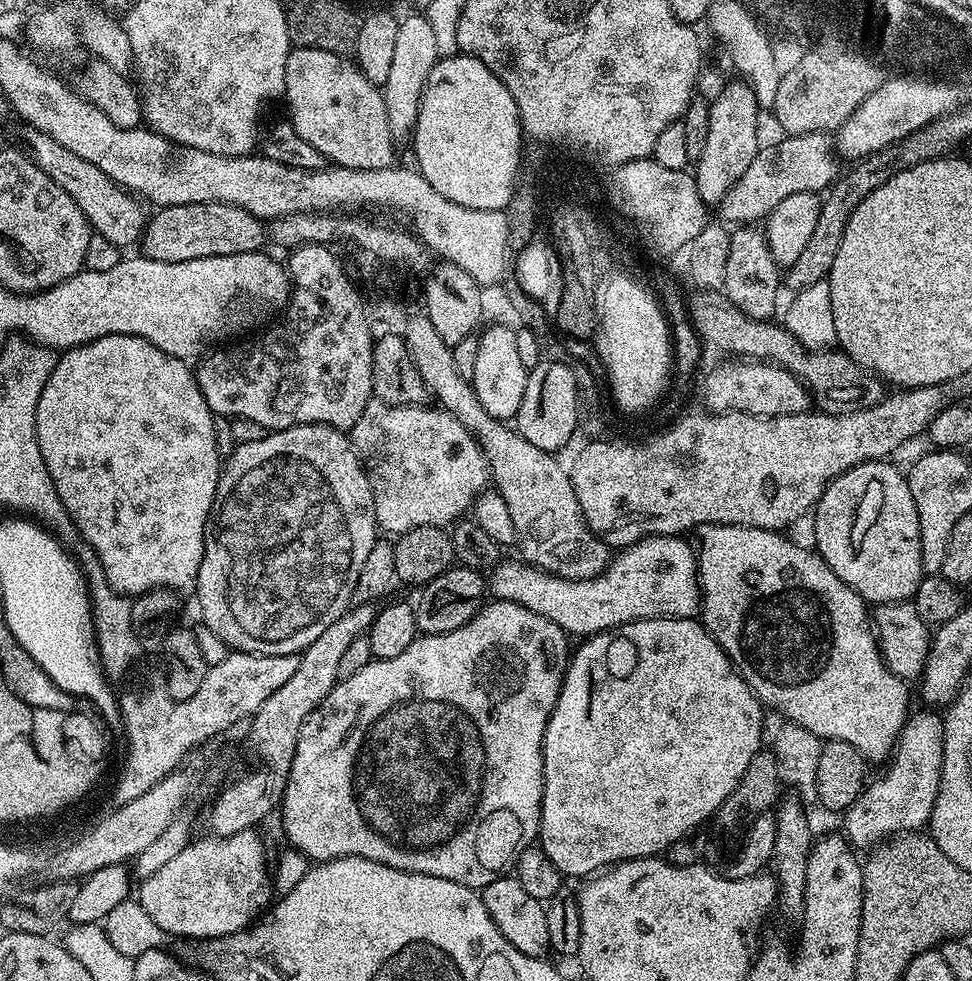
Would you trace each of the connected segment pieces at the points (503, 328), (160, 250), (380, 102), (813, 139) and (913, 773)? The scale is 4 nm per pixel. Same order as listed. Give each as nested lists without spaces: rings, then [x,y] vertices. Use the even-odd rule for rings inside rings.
[[[493,323],[482,332],[479,333],[480,341],[476,344],[476,356],[471,357],[470,383],[478,402],[482,402],[482,410],[486,410],[486,414],[495,420],[508,422],[515,417],[518,406],[522,406],[522,394],[526,394],[530,370],[522,366],[516,333],[509,325]]]
[[[183,204],[160,208],[147,217],[142,252],[158,262],[186,262],[226,254],[259,252],[266,244],[266,228],[259,216],[233,204]]]
[[[293,47],[288,53],[286,78],[284,79],[284,91],[282,96],[283,99],[288,99],[287,119],[294,126],[294,130],[298,130],[298,134],[302,134],[302,138],[306,138],[306,142],[310,142],[310,146],[314,146],[314,150],[321,152],[322,155],[324,155],[325,161],[331,162],[333,165],[341,168],[357,168],[358,170],[374,170],[375,168],[393,167],[394,160],[392,160],[392,155],[395,154],[397,145],[392,139],[390,122],[386,118],[384,93],[379,87],[377,87],[377,85],[371,84],[371,82],[366,78],[366,74],[362,74],[351,59],[339,56],[333,52],[327,52],[326,50],[318,50],[317,48]]]
[[[827,131],[808,133],[802,136],[786,136],[784,140],[770,146],[763,145],[744,175],[728,192],[725,209],[734,210],[738,206],[750,222],[765,219],[775,206],[796,193],[808,193],[827,190],[836,183],[841,175],[841,161],[838,159],[834,140]]]
[[[913,711],[909,715],[885,772],[873,784],[871,781],[860,799],[843,813],[843,831],[853,849],[871,849],[891,837],[923,829],[923,824],[925,827],[931,821],[944,761],[944,721],[941,713],[936,713],[939,711],[924,711],[928,712]]]

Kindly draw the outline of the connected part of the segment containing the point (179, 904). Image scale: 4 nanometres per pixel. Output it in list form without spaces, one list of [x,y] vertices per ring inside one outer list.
[[[249,830],[229,836],[210,834],[206,840],[189,842],[139,885],[142,910],[169,937],[189,936],[195,942],[207,942],[245,931],[269,907],[274,896],[268,856],[258,833]]]

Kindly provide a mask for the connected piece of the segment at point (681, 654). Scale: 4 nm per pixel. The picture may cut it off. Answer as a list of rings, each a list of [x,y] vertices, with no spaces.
[[[655,616],[653,620],[635,620],[632,624],[622,624],[610,632],[599,632],[596,636],[589,636],[581,644],[584,645],[577,652],[575,649],[571,653],[568,668],[564,672],[564,684],[560,688],[556,708],[552,712],[552,716],[546,726],[546,734],[544,735],[544,797],[540,803],[540,831],[538,833],[539,849],[545,852],[558,871],[568,878],[569,876],[588,878],[597,870],[603,869],[605,866],[618,864],[622,860],[642,860],[659,857],[661,854],[667,853],[672,843],[678,842],[689,834],[695,833],[698,829],[696,827],[703,820],[711,821],[715,817],[716,811],[722,806],[722,802],[726,802],[726,798],[734,790],[734,786],[738,786],[742,774],[746,774],[746,766],[750,766],[750,762],[756,757],[756,753],[761,751],[760,735],[764,732],[764,715],[766,715],[765,709],[750,690],[750,686],[733,666],[731,658],[722,650],[720,643],[706,631],[699,619],[681,618],[678,616]]]

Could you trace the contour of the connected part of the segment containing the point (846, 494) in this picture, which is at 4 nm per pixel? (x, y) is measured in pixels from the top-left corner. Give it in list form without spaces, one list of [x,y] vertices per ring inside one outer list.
[[[868,460],[864,464],[859,464],[850,470],[846,470],[841,476],[834,477],[824,488],[824,493],[820,495],[820,500],[814,506],[814,515],[811,517],[811,520],[813,519],[812,532],[816,535],[815,551],[828,563],[830,570],[834,570],[834,574],[838,574],[838,578],[842,578],[842,582],[846,582],[846,586],[853,588],[865,602],[872,606],[911,601],[915,597],[921,580],[926,575],[922,566],[922,546],[920,545],[920,531],[918,530],[918,512],[914,510],[914,498],[910,498],[908,477],[903,471],[899,472],[894,465],[888,463],[892,462]]]

